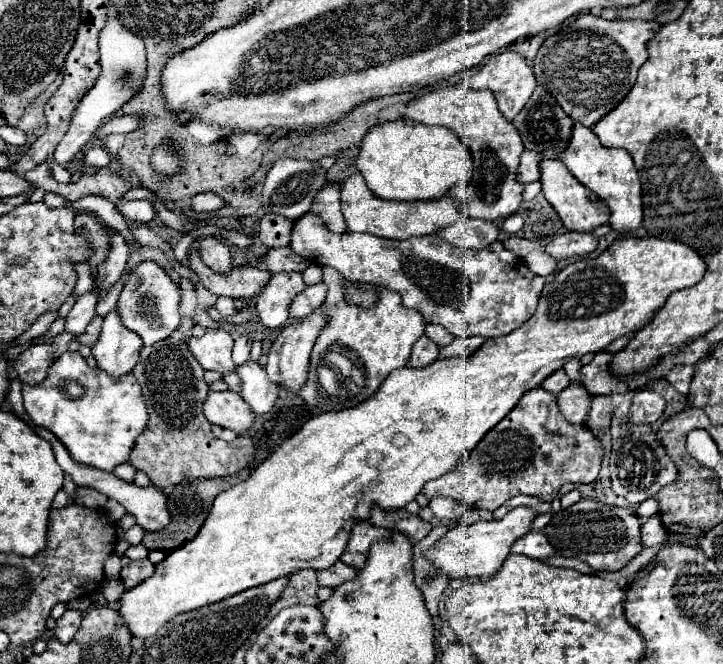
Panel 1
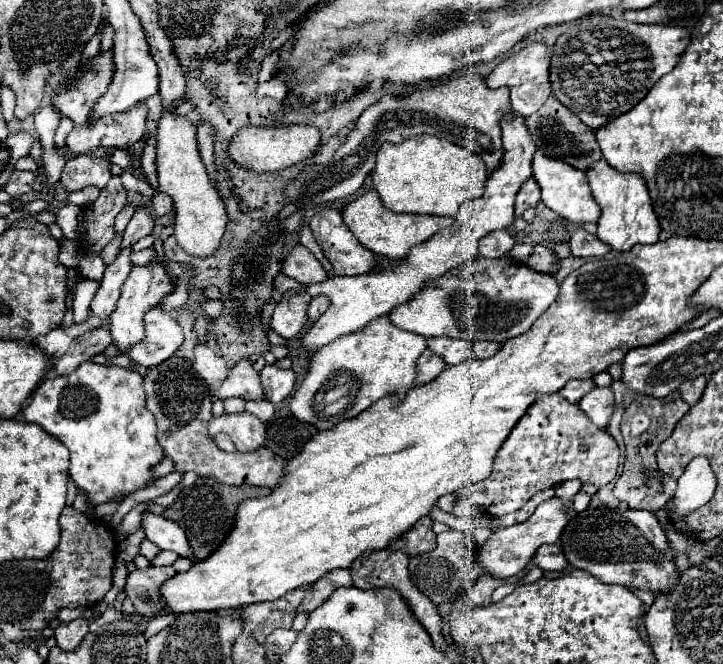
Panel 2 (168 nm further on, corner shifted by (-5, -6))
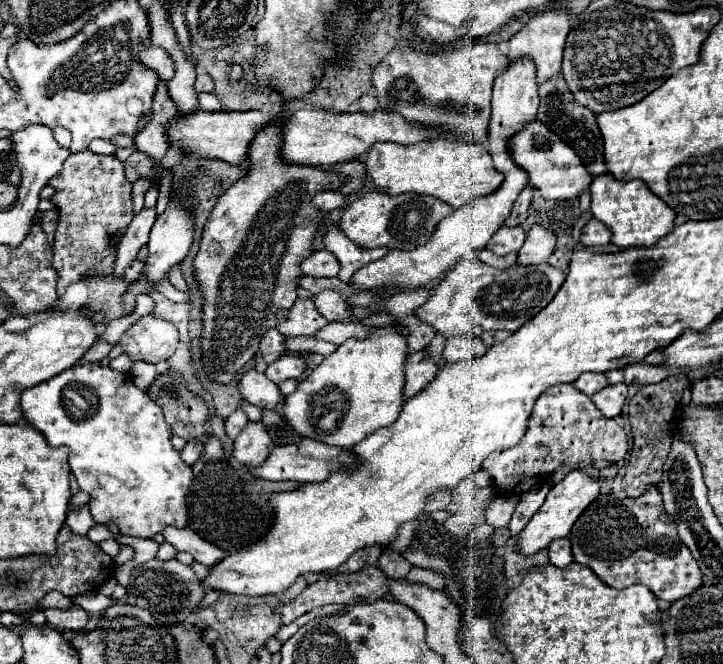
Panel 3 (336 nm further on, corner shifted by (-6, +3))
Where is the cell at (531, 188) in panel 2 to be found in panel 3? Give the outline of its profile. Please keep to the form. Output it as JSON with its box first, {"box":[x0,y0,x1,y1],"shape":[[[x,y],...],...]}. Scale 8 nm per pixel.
{"box":[506,186,534,226],"shape":[[[526,186],[524,190],[522,190],[522,194],[518,196],[518,200],[514,202],[514,206],[512,206],[512,212],[510,212],[510,216],[506,218],[506,226],[520,226],[524,220],[526,220],[526,216],[528,216],[528,206],[530,206],[530,200],[532,200],[532,194],[534,194],[534,190],[530,188],[530,186]]]}

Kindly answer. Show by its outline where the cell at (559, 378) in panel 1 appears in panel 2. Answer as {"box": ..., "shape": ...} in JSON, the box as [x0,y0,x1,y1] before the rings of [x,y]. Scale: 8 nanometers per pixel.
{"box":[559,379,595,403],"shape":[[[571,379],[567,381],[567,385],[559,391],[569,403],[577,403],[589,389],[593,389],[595,383],[593,379]]]}

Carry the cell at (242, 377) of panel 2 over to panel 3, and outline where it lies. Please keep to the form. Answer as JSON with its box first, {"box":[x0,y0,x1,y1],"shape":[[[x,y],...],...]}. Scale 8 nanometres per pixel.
{"box":[238,370,282,410],"shape":[[[248,370],[242,376],[238,390],[244,396],[244,400],[248,400],[250,404],[254,404],[262,410],[274,410],[274,406],[282,398],[282,392],[278,390],[278,386],[256,370]]]}

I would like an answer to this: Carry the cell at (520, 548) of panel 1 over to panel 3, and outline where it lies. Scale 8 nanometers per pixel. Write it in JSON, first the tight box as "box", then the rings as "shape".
{"box":[550,538,574,568],"shape":[[[562,538],[562,540],[554,540],[550,546],[550,564],[558,566],[558,568],[566,568],[574,558],[572,558],[572,550],[570,550],[570,540]]]}

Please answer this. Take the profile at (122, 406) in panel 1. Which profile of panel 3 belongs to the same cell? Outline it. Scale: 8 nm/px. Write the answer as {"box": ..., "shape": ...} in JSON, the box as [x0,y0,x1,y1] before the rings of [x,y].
{"box":[22,362,194,538],"shape":[[[98,362],[94,364],[74,364],[72,368],[60,372],[58,376],[38,384],[38,386],[32,386],[28,390],[22,392],[22,410],[24,410],[24,418],[28,424],[32,424],[32,428],[36,428],[48,442],[48,446],[52,448],[58,448],[58,446],[68,446],[70,448],[70,454],[68,454],[68,462],[70,462],[70,468],[72,468],[72,474],[76,476],[78,480],[78,486],[80,490],[88,492],[90,494],[90,512],[92,512],[92,518],[96,524],[110,524],[114,522],[120,530],[120,534],[124,536],[134,536],[134,538],[154,538],[156,534],[160,534],[166,526],[174,526],[174,528],[188,528],[188,506],[186,506],[186,496],[190,492],[190,486],[192,486],[192,480],[194,480],[194,474],[192,474],[192,466],[188,466],[182,458],[180,458],[180,452],[174,450],[172,442],[170,442],[170,428],[162,416],[162,410],[158,408],[158,404],[154,400],[150,400],[150,396],[146,392],[142,392],[140,388],[134,386],[132,378],[124,372],[116,372],[112,368],[104,368],[100,366]]]}

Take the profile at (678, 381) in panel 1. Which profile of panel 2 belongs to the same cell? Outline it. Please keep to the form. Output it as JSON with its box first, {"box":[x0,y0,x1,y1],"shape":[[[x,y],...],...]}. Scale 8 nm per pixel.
{"box":[679,375,707,405],"shape":[[[699,375],[699,377],[693,377],[693,379],[685,379],[679,387],[679,393],[681,393],[681,399],[689,405],[695,405],[701,395],[703,395],[703,389],[705,389],[705,383],[707,383],[707,377],[705,375]]]}

